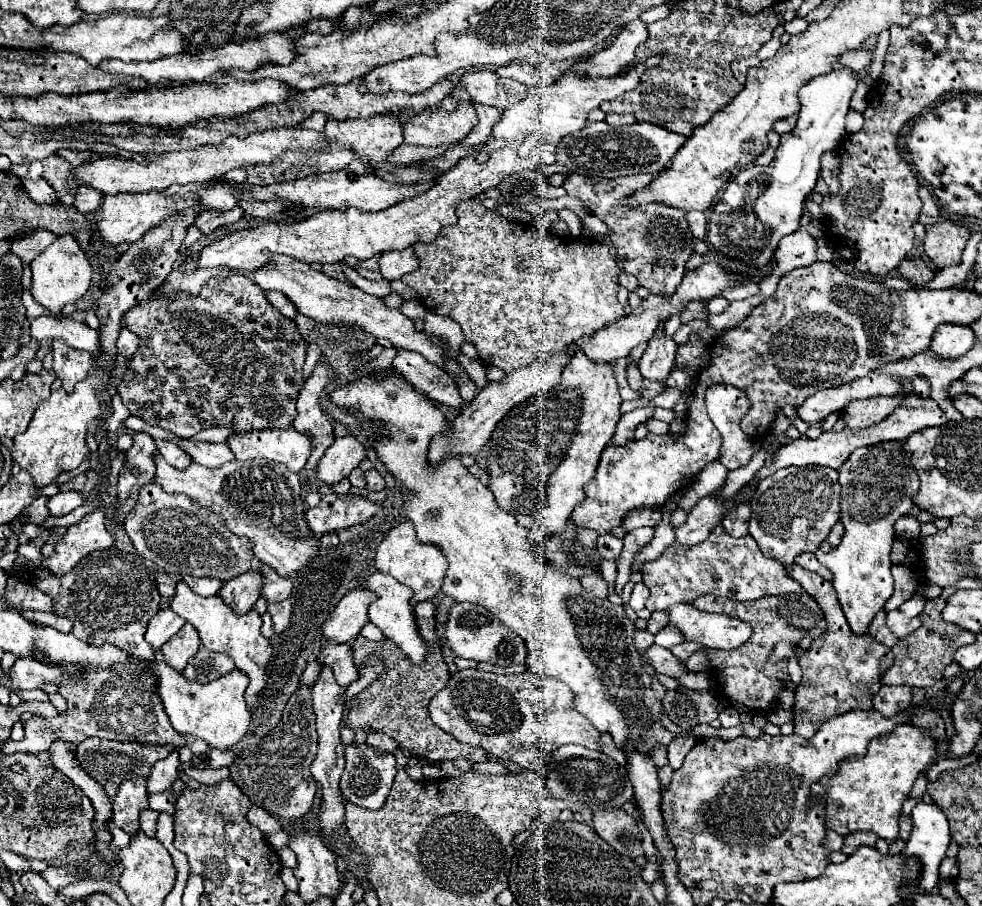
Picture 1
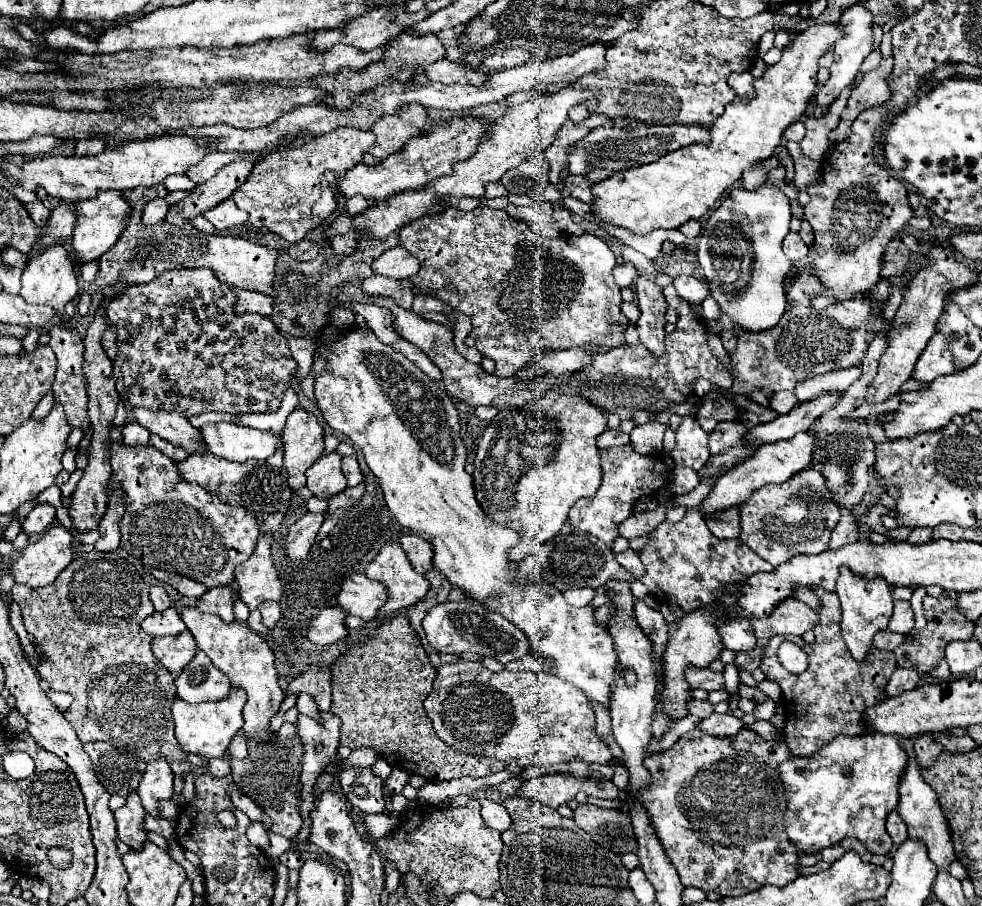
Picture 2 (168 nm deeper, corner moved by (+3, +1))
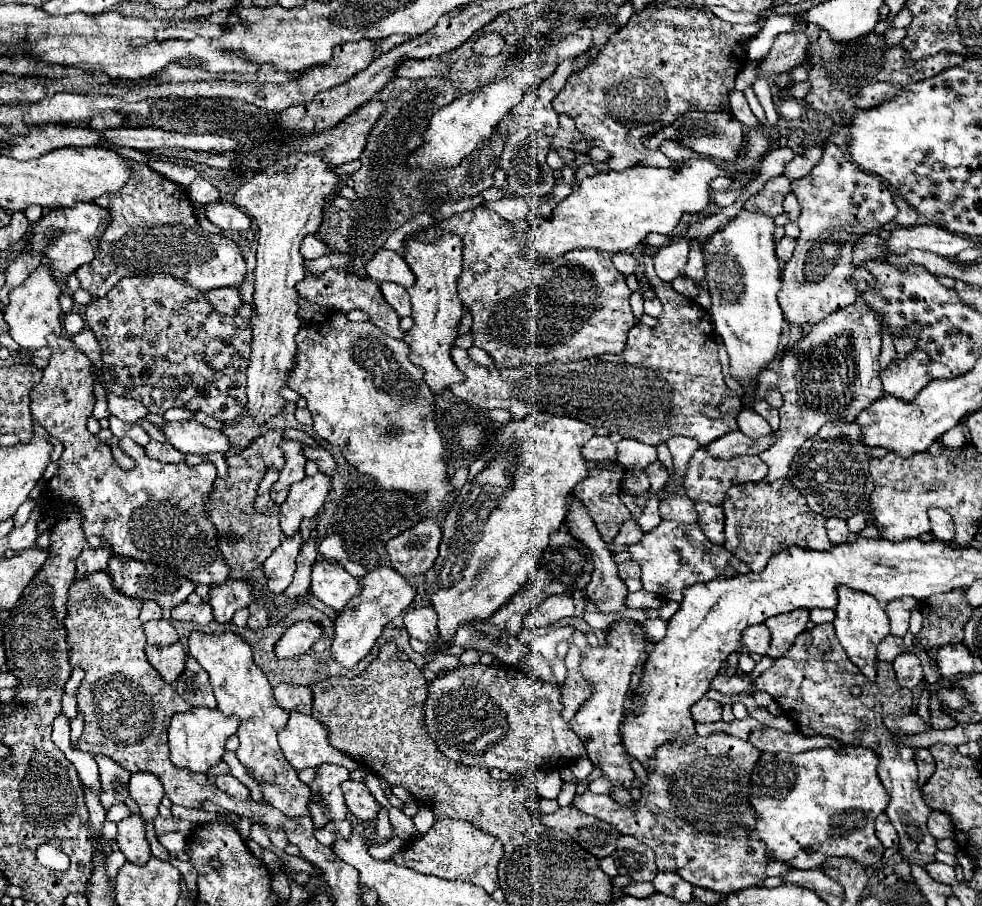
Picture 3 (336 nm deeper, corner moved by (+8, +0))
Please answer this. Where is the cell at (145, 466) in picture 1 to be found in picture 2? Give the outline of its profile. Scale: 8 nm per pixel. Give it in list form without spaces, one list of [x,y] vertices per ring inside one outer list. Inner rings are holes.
[[[114,491],[114,495],[110,495],[110,501],[108,501],[108,511],[106,515],[102,517],[100,525],[98,525],[98,533],[100,533],[100,539],[94,543],[94,549],[96,551],[116,551],[120,547],[120,529],[118,529],[118,523],[124,515],[124,507],[120,503],[122,499],[118,499],[118,491]]]

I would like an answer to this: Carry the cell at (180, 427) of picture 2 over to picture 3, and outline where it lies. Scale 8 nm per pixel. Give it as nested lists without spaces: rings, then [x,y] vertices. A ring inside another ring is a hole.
[[[107,394],[107,402],[109,402],[111,414],[123,422],[137,424],[145,420],[145,416],[149,416],[149,408],[145,408],[143,402],[133,400],[133,398],[119,398],[115,394]]]

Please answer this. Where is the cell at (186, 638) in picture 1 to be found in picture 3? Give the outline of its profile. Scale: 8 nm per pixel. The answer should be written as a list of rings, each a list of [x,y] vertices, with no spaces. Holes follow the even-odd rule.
[[[181,642],[169,644],[169,646],[151,646],[151,644],[147,644],[145,654],[147,654],[147,660],[151,662],[151,666],[169,684],[173,684],[185,668],[185,650],[183,650]]]

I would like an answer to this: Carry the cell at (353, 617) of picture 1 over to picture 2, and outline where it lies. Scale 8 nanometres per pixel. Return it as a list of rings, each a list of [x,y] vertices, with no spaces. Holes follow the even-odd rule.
[[[328,607],[324,609],[316,619],[310,621],[310,627],[306,631],[306,639],[314,645],[330,645],[342,639],[346,635],[346,625],[344,625],[346,613],[340,607]]]

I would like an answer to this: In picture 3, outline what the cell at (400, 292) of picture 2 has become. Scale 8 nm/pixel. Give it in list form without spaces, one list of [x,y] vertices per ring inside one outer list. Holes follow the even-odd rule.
[[[381,282],[379,284],[381,294],[385,298],[385,302],[403,318],[403,316],[411,316],[411,302],[407,298],[407,290],[401,288],[399,284],[393,282]]]

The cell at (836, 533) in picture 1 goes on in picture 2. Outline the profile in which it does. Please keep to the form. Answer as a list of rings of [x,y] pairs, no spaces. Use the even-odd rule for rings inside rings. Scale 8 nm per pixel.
[[[844,511],[840,515],[840,521],[838,525],[834,527],[832,531],[832,539],[830,539],[830,549],[840,549],[848,543],[856,543],[860,539],[860,533],[858,533],[858,525],[856,525],[856,519],[852,513]]]

